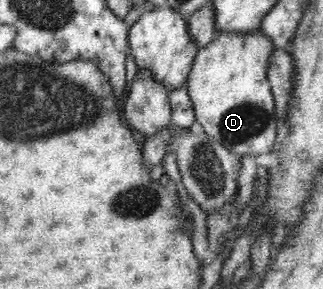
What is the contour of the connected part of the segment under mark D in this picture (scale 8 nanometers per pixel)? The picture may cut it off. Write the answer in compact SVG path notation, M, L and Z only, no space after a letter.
M223 31L216 35L212 43L196 53L192 69L186 77L184 86L194 108L194 119L212 139L238 156L246 153L255 156L270 153L276 142L276 107L266 71L270 53L275 48L272 40L260 31L253 34Z

